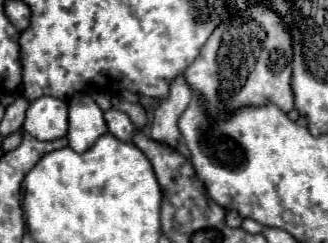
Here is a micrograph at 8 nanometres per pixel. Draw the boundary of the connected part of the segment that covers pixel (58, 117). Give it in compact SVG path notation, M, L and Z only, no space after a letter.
M41 96L27 108L23 130L37 140L57 140L67 134L67 102Z

